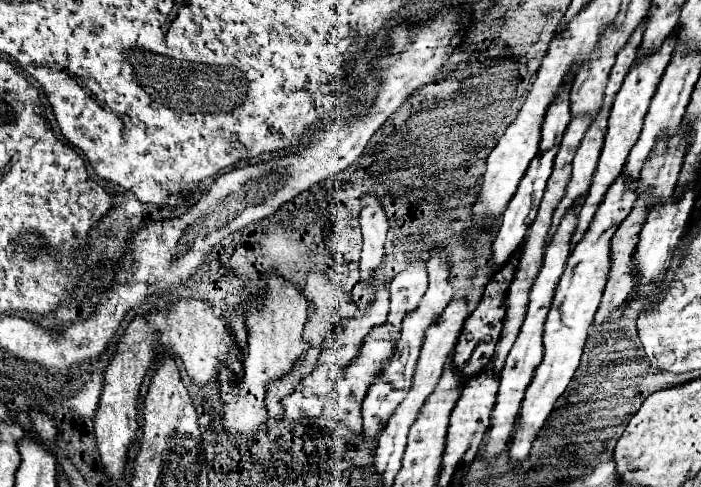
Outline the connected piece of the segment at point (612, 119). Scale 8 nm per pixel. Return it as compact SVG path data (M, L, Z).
M669 38L665 40L665 46L661 46L661 50L657 54L653 54L653 58L645 58L645 62L633 64L629 74L625 76L625 82L623 82L621 90L617 92L611 114L609 114L609 126L607 126L605 142L603 142L603 150L601 150L601 156L599 156L599 164L597 164L589 194L587 194L583 206L579 208L579 214L577 214L577 228L571 236L571 248L575 248L583 240L583 236L585 236L589 224L593 222L593 216L595 216L601 200L605 198L609 186L621 174L621 166L625 164L625 154L629 154L629 146L633 146L633 142L637 142L637 134L641 132L641 122L645 118L645 110L649 108L649 102L653 98L653 90L657 88L657 82L661 80L661 74L663 74L667 64L669 64Z

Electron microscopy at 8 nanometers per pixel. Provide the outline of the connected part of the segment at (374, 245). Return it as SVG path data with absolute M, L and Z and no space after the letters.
M373 194L363 196L363 210L359 216L363 232L363 252L361 252L361 282L371 284L375 270L383 262L383 244L387 234L387 216Z

